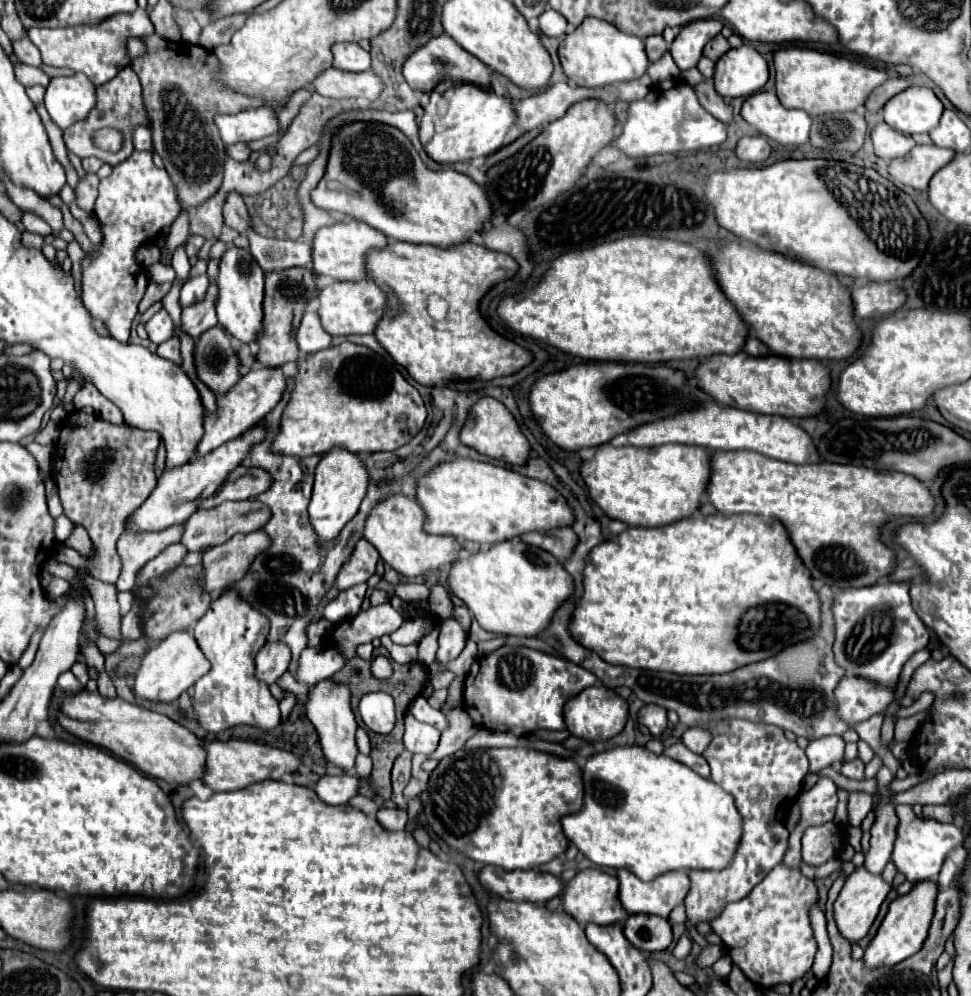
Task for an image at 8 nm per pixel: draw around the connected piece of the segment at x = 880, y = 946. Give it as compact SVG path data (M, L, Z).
M921 881L913 887L911 893L899 895L891 903L889 913L883 919L877 935L871 939L871 943L865 949L863 963L867 969L893 967L903 959L907 959L909 955L915 955L923 947L923 941L927 939L929 923L933 919L933 911L935 911L935 897L937 897L937 885L931 881Z

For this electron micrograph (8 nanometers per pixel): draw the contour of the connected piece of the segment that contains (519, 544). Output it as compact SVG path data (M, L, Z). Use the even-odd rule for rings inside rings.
M501 541L493 543L487 549L479 549L477 553L461 555L449 567L447 585L451 593L457 595L469 607L469 611L475 615L475 619L485 631L501 635L523 635L523 637L533 637L539 631L543 631L543 627L549 625L553 611L573 593L573 579L561 567L561 563L551 553L533 545L529 547L523 541Z

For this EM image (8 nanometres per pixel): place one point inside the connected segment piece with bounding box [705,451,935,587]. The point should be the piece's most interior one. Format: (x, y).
(833, 512)

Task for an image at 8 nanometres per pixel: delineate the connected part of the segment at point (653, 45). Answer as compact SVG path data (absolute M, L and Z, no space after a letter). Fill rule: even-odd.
M653 35L653 37L647 37L645 39L645 51L647 51L647 57L651 63L659 61L665 53L667 53L667 43L661 35Z

